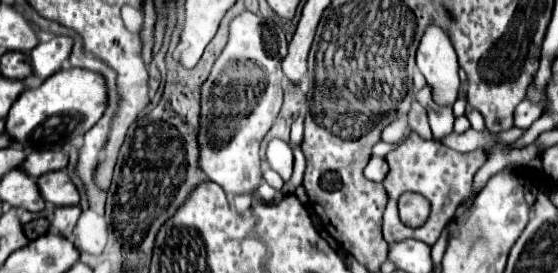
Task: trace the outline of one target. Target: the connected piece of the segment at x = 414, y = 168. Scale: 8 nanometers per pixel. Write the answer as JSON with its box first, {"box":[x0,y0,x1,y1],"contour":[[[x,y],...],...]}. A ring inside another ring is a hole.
{"box":[382,134,486,246],"contour":[[[410,134],[410,138],[402,140],[398,144],[398,148],[386,156],[386,160],[390,164],[390,172],[382,184],[384,184],[390,200],[388,200],[388,206],[384,212],[384,224],[382,224],[384,236],[394,236],[396,242],[402,242],[406,238],[416,238],[416,240],[422,240],[432,246],[438,240],[442,228],[452,220],[456,208],[460,204],[466,204],[466,200],[470,198],[472,178],[474,178],[476,170],[484,164],[484,158],[486,156],[482,150],[462,154],[462,152],[456,152],[456,150],[444,146],[438,140],[420,140],[416,134]],[[404,192],[418,192],[430,202],[430,216],[420,228],[410,228],[410,226],[402,224],[402,220],[398,216],[396,202],[398,202],[400,194],[404,194]]]}

